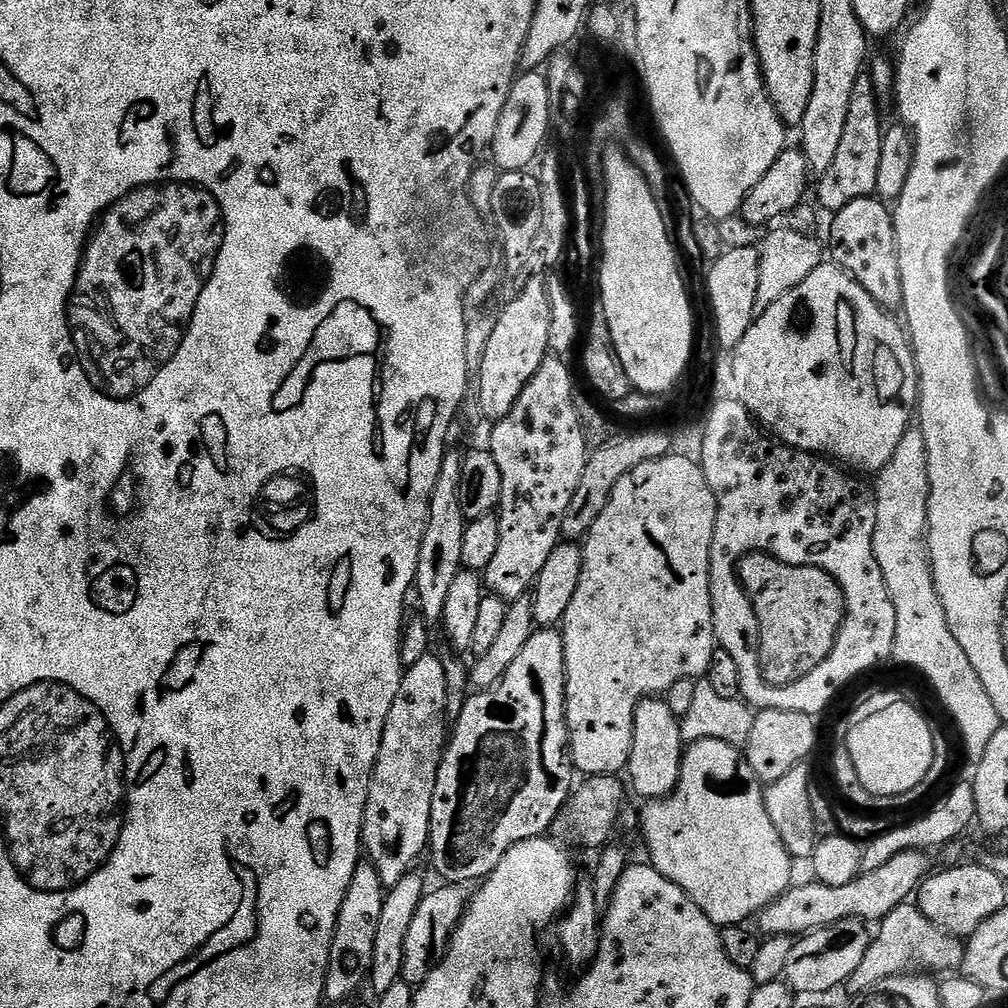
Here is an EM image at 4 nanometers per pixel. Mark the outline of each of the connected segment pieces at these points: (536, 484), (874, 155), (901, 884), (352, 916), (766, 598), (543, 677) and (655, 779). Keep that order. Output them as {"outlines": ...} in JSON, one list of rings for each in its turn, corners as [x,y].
{"outlines":[[[[549,355],[548,359],[542,362],[542,366],[538,366],[538,374],[530,378],[526,390],[518,394],[514,410],[510,410],[506,418],[491,425],[490,451],[494,462],[498,462],[498,471],[502,474],[502,494],[498,509],[500,533],[498,551],[494,553],[490,566],[486,566],[482,579],[485,589],[491,595],[506,602],[531,593],[536,576],[542,574],[542,566],[546,566],[546,558],[550,558],[557,544],[561,543],[562,518],[566,514],[566,506],[570,506],[570,498],[574,498],[574,490],[578,490],[578,482],[582,482],[582,470],[586,470],[590,455],[590,441],[584,435],[584,427],[574,406],[572,372],[564,363],[561,357]]],[[[861,74],[858,78],[858,82],[854,82],[854,91],[850,94],[850,106],[848,107],[846,113],[846,126],[842,133],[842,139],[839,142],[838,150],[834,157],[834,160],[830,162],[830,168],[825,172],[819,173],[818,179],[820,180],[817,182],[815,181],[814,184],[814,192],[816,188],[816,199],[815,203],[819,205],[821,209],[823,207],[828,214],[835,214],[842,210],[842,206],[850,206],[850,202],[858,202],[858,198],[866,198],[867,196],[876,196],[876,187],[878,186],[878,162],[882,159],[882,142],[884,141],[884,134],[886,131],[886,124],[883,124],[880,121],[880,104],[882,104],[881,99],[877,96],[876,91],[874,90],[874,86],[872,85],[872,78],[871,75],[868,74]]],[[[927,851],[894,854],[894,858],[886,862],[886,866],[878,866],[878,870],[861,872],[858,878],[854,878],[854,882],[846,882],[846,886],[826,886],[819,882],[797,883],[759,912],[758,921],[760,920],[761,928],[759,931],[765,937],[799,938],[816,928],[828,927],[843,920],[882,921],[886,918],[886,914],[890,914],[890,910],[905,903],[928,879],[934,868],[928,861],[928,856]]],[[[367,862],[357,864],[354,878],[350,878],[350,886],[346,890],[346,898],[342,898],[342,910],[338,910],[338,922],[334,926],[334,938],[330,942],[330,958],[324,983],[324,998],[329,1005],[340,1004],[343,1000],[350,999],[352,994],[363,984],[365,987],[372,970],[374,938],[378,931],[378,921],[382,914],[385,895],[386,889],[382,878],[378,878],[378,870],[374,870],[374,866]]],[[[751,552],[740,559],[737,564],[737,576],[740,579],[740,584],[743,586],[744,591],[752,599],[752,605],[754,606],[755,616],[758,618],[759,624],[759,666],[762,670],[762,676],[766,682],[769,682],[772,686],[784,686],[792,685],[799,678],[806,677],[810,674],[811,670],[814,670],[815,666],[818,666],[819,662],[824,662],[830,654],[830,650],[833,649],[834,642],[836,641],[837,634],[840,632],[840,628],[845,618],[845,595],[842,594],[841,587],[838,586],[837,580],[826,571],[816,567],[794,567],[792,564],[782,563],[772,555],[766,552]]],[[[544,626],[532,633],[530,642],[522,646],[522,654],[510,665],[510,670],[492,688],[486,688],[469,695],[461,716],[457,718],[450,732],[448,747],[444,749],[444,757],[438,770],[438,778],[434,786],[434,802],[432,803],[432,831],[430,833],[430,856],[432,852],[432,868],[441,876],[441,881],[452,886],[467,885],[467,880],[483,881],[496,869],[498,862],[518,842],[534,840],[545,835],[549,827],[555,825],[560,810],[574,791],[574,769],[568,750],[568,723],[564,717],[564,637],[555,627]]],[[[649,698],[634,710],[634,742],[630,746],[630,758],[626,780],[645,801],[662,800],[671,796],[680,781],[686,743],[682,738],[680,719],[670,710],[667,699]]]]}

